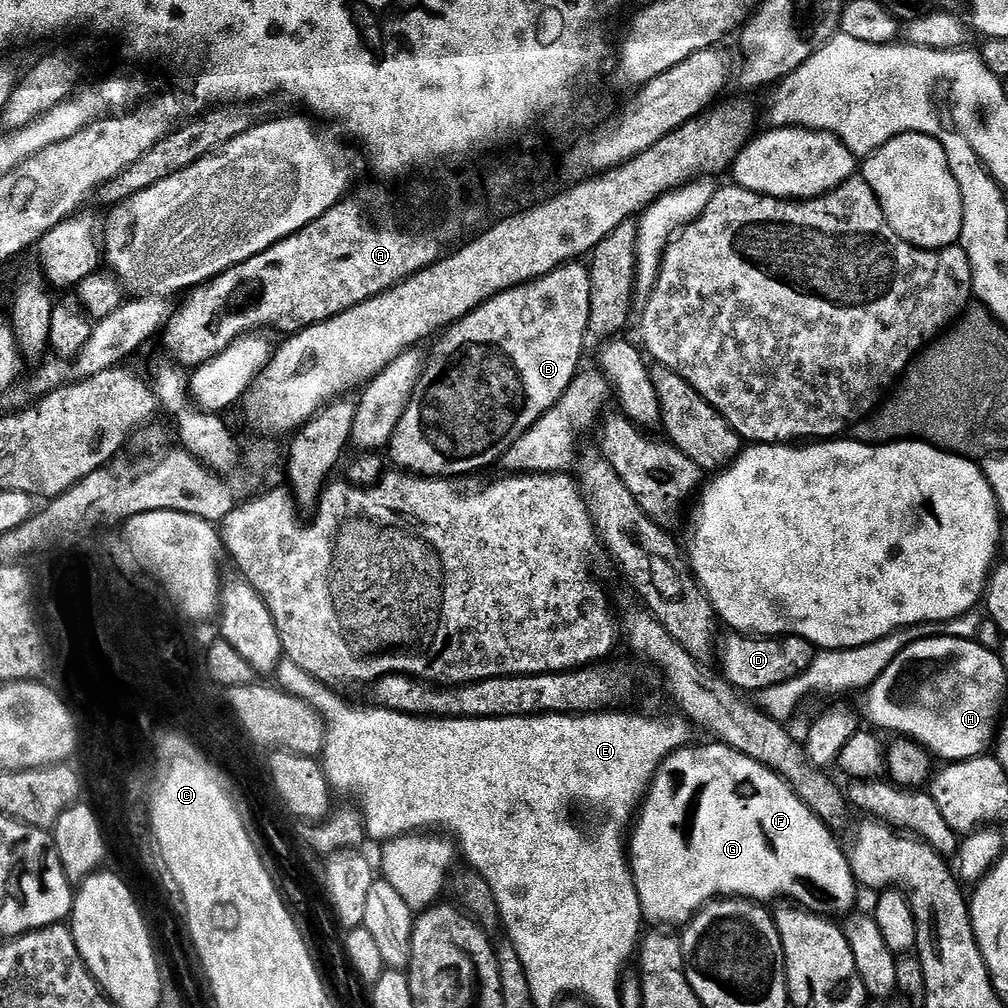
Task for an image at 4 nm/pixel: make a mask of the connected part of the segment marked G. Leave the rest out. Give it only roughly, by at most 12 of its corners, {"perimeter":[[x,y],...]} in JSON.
{"perimeter":[[661,764],[630,832],[645,921],[792,888],[752,820],[767,765]]}

